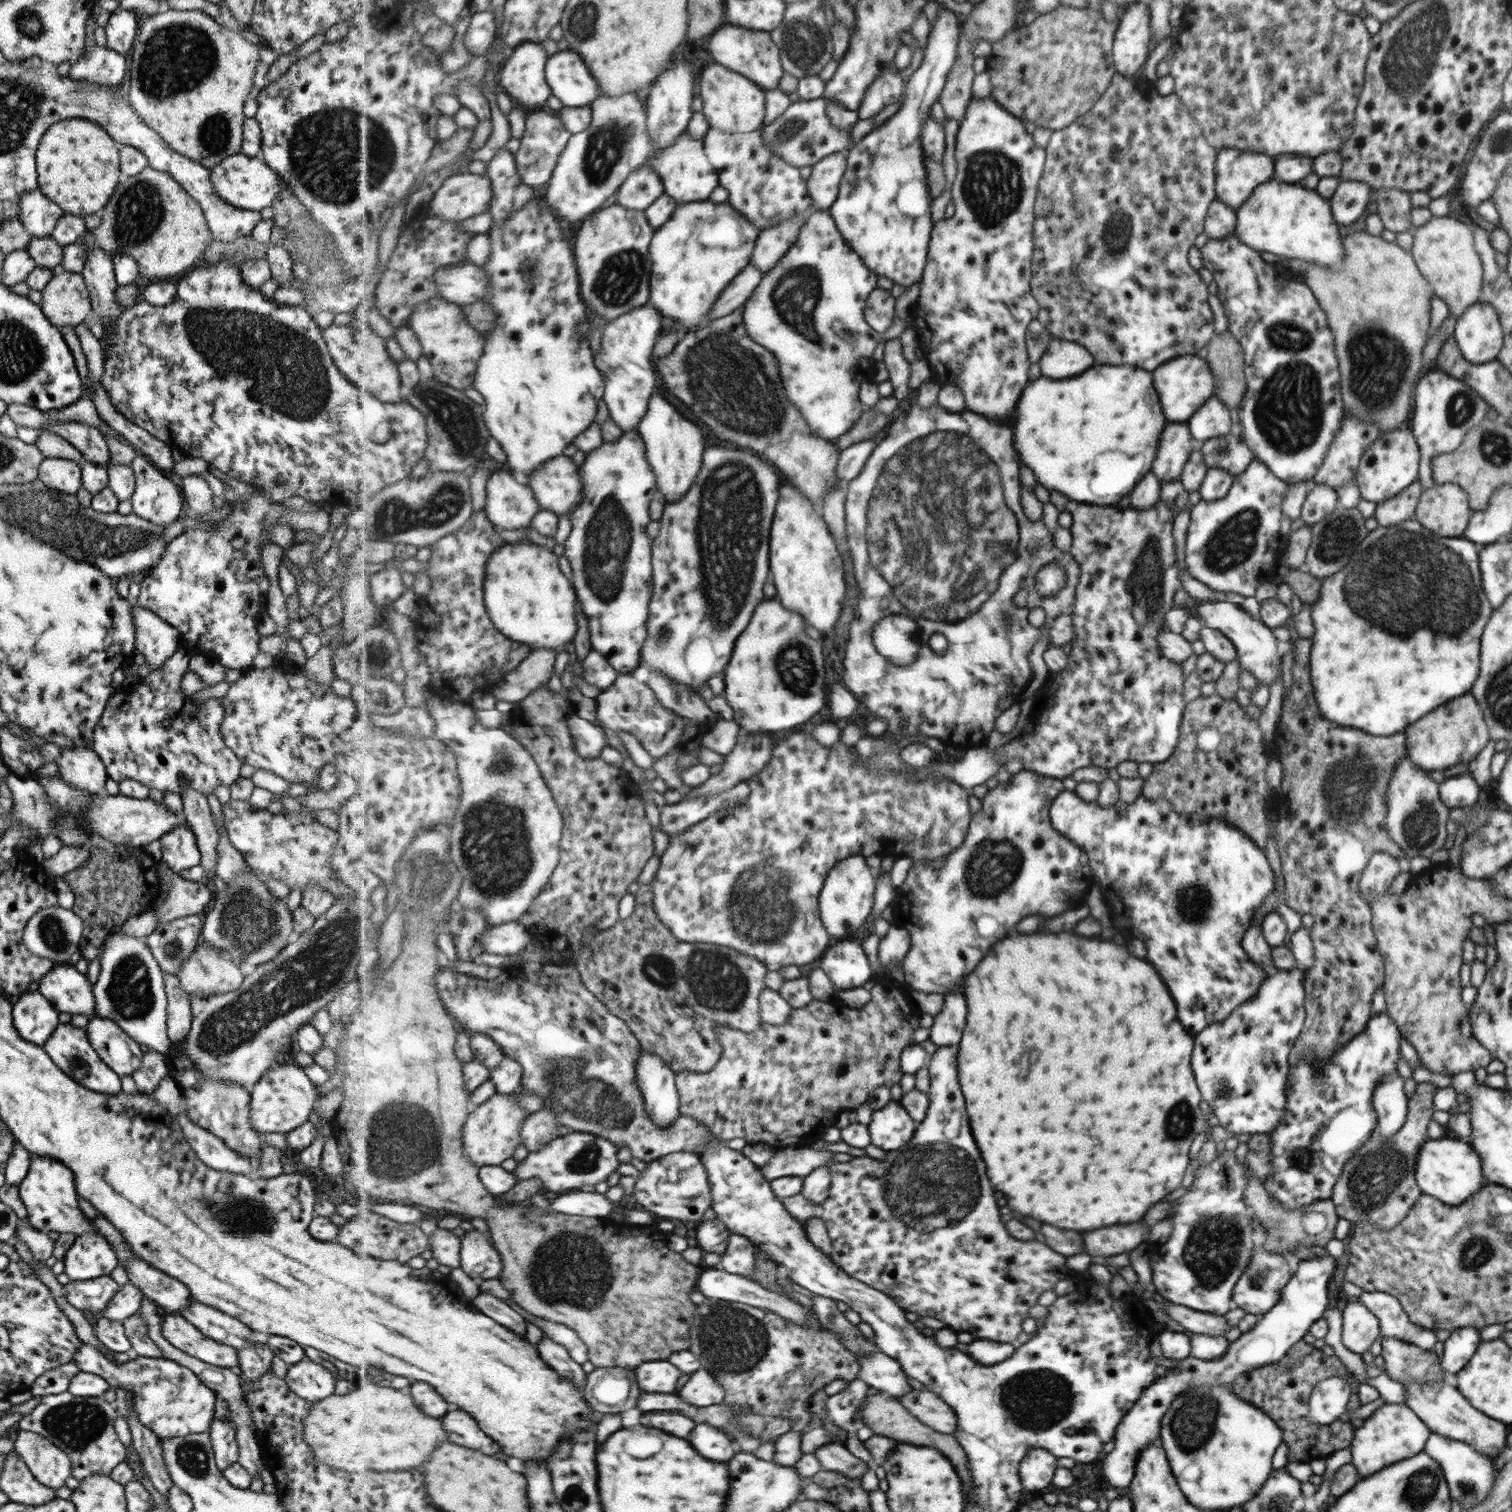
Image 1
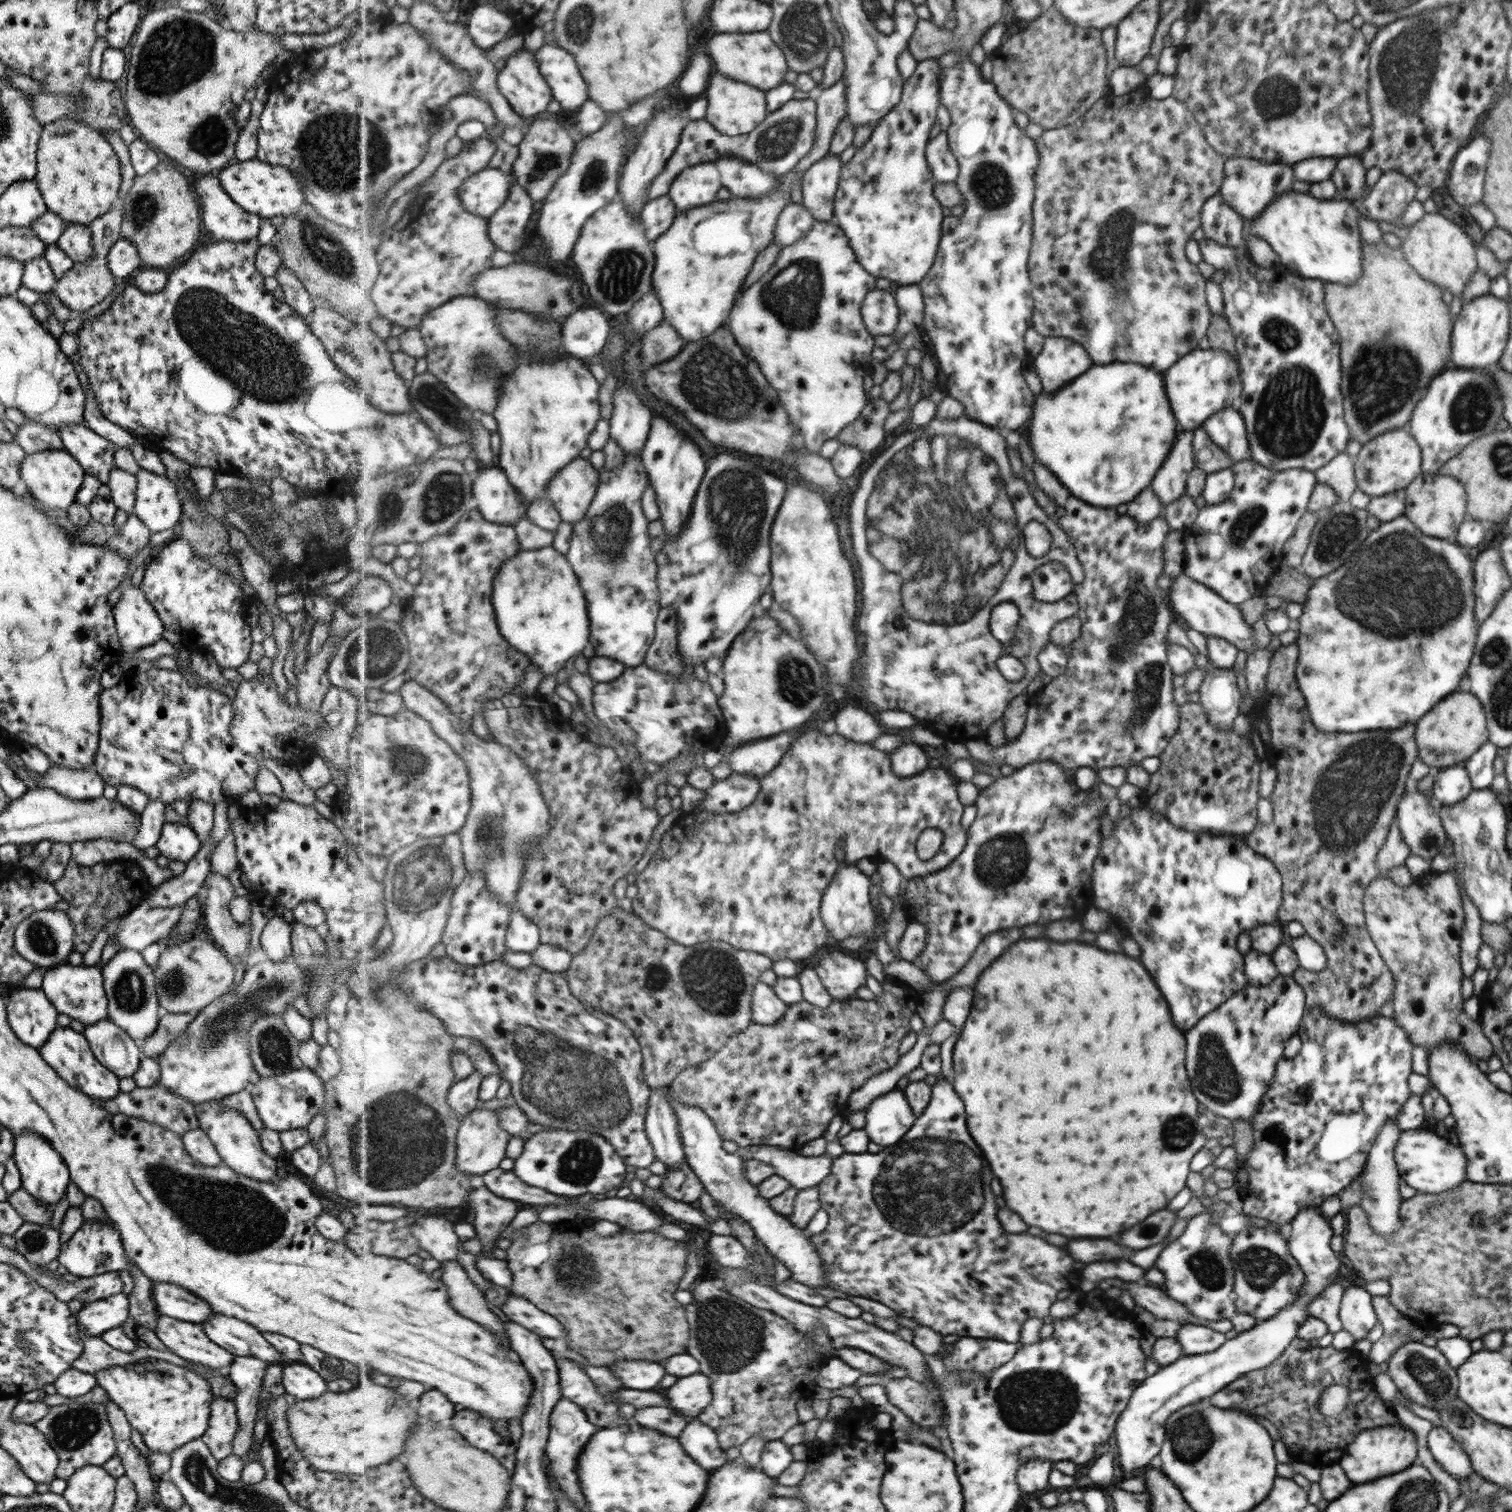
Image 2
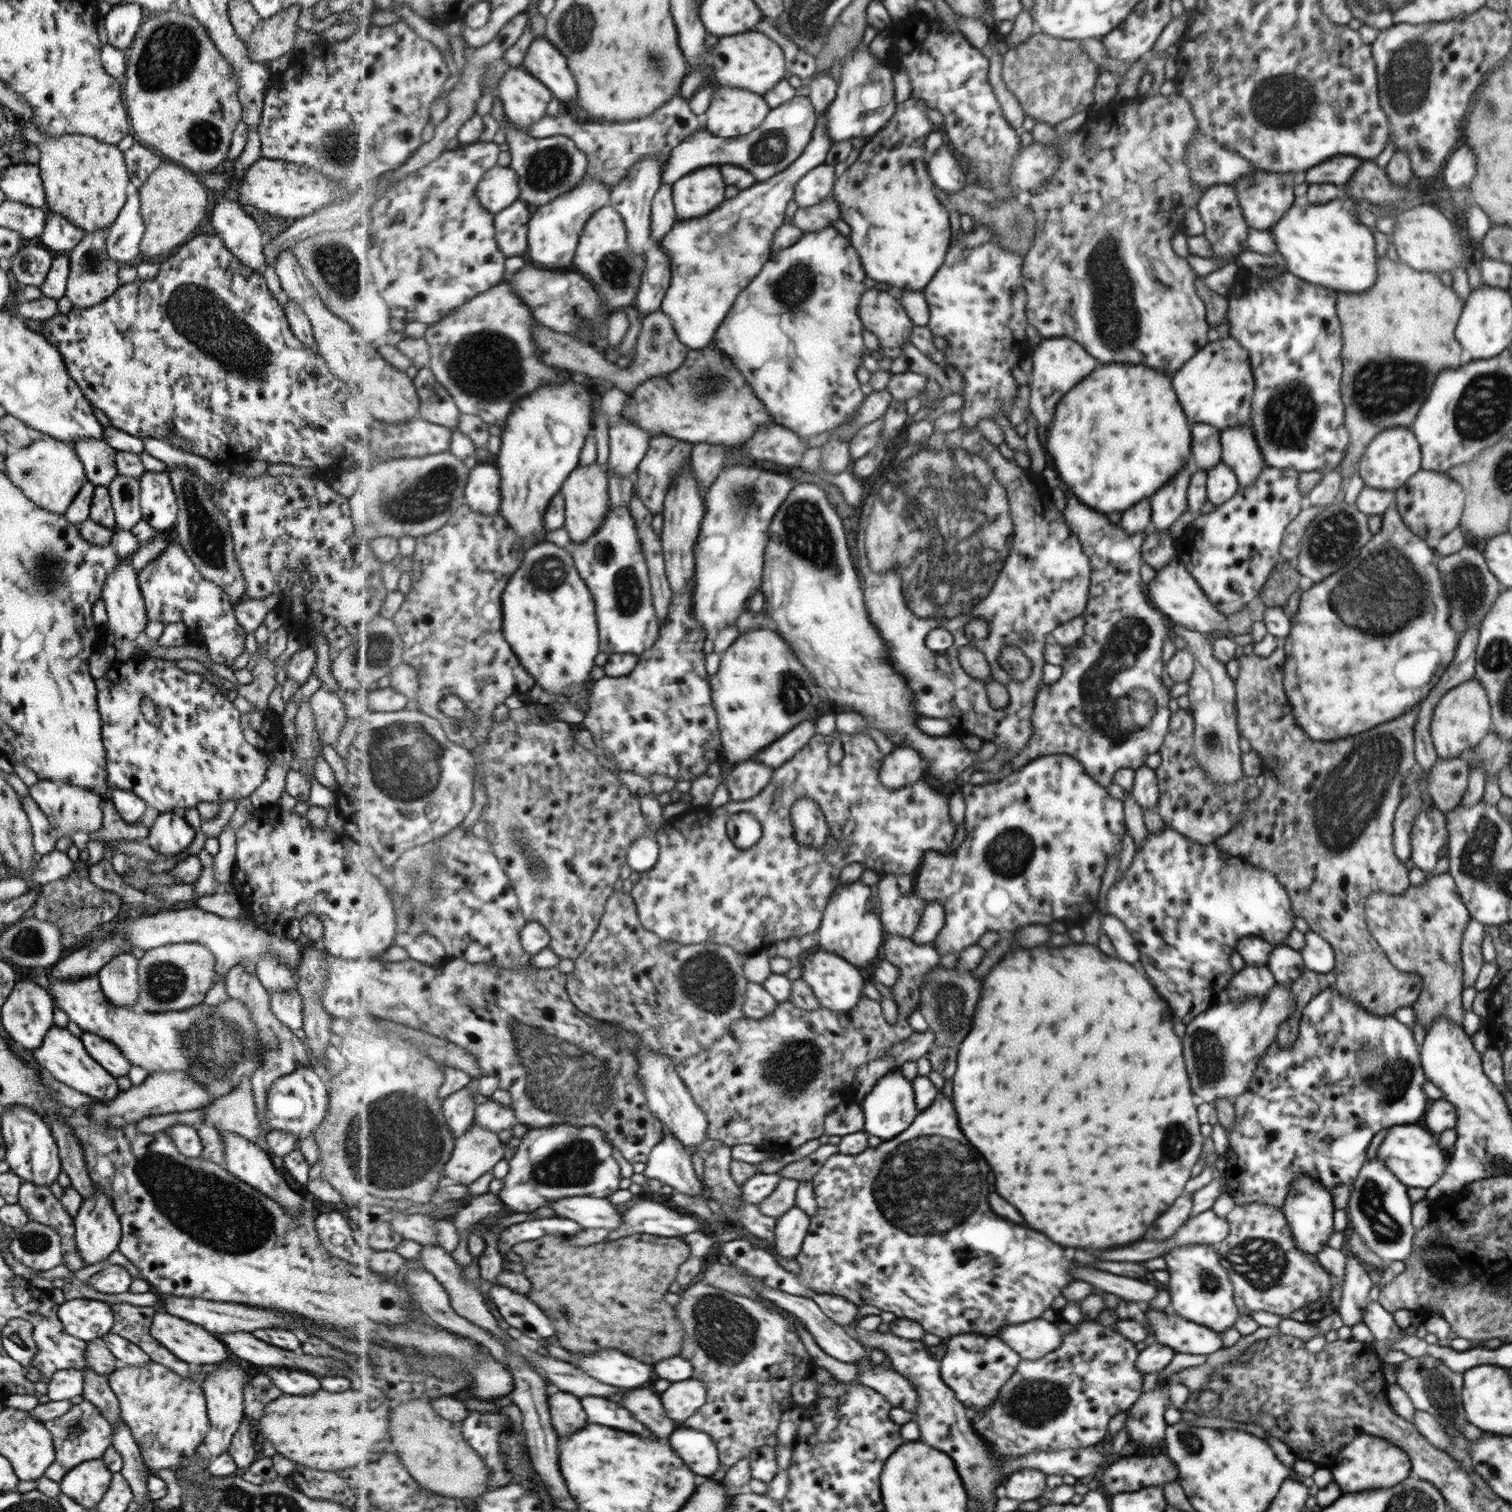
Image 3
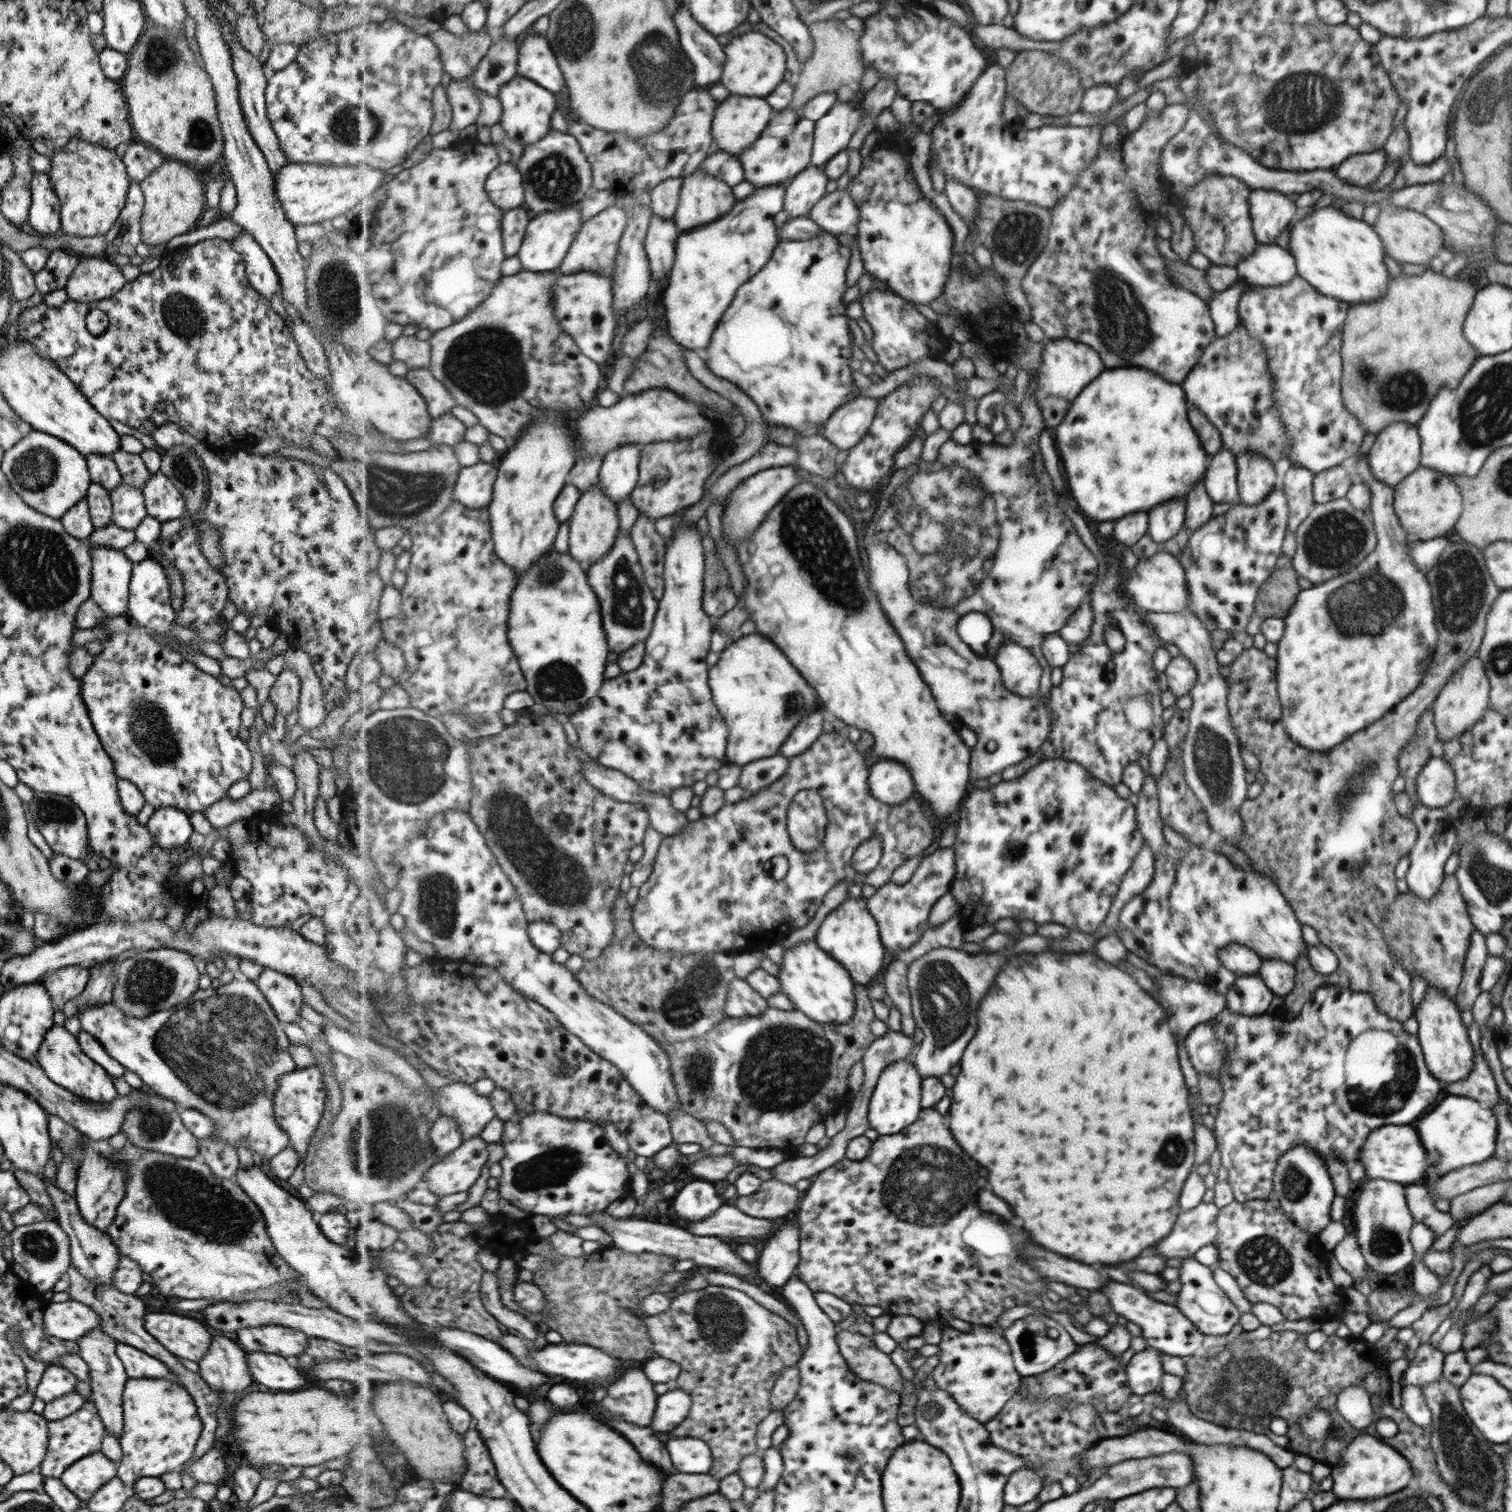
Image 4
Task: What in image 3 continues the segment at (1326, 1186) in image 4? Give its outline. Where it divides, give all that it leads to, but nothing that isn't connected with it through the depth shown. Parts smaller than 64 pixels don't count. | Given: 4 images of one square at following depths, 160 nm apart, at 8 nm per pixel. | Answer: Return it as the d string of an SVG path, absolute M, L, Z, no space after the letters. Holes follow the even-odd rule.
M1303 1173L1291 1180L1289 1192L1285 1196L1285 1204L1280 1206L1280 1210L1290 1225L1290 1231L1294 1235L1294 1241L1297 1243L1298 1249L1314 1257L1316 1252L1326 1246L1327 1240L1334 1232L1332 1229L1334 1209L1333 1195L1330 1191L1318 1179L1308 1177Z

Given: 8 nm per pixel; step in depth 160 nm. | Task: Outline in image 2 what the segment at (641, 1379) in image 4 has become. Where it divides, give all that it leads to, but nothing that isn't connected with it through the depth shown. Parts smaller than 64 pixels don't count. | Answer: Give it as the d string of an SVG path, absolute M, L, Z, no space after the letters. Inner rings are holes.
M651 1406L651 1408L641 1408L637 1410L635 1418L639 1420L639 1424L647 1426L647 1428L653 1428L653 1430L659 1430L667 1436L679 1436L683 1432L683 1428L689 1424L685 1416L679 1414L673 1407L669 1406Z

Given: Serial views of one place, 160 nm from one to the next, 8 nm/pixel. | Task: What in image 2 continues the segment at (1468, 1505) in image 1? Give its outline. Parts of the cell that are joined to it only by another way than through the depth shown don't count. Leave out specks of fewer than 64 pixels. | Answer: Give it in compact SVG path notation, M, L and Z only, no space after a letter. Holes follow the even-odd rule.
M1432 1427L1427 1435L1427 1448L1440 1467L1457 1482L1473 1476L1473 1465L1463 1448L1445 1427Z

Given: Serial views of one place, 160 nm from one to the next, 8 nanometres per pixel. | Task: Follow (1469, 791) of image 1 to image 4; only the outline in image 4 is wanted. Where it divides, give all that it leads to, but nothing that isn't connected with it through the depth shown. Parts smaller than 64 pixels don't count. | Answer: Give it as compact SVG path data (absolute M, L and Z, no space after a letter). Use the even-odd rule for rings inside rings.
M1430 756L1417 773L1414 790L1421 805L1441 809L1457 796L1453 767L1443 757Z

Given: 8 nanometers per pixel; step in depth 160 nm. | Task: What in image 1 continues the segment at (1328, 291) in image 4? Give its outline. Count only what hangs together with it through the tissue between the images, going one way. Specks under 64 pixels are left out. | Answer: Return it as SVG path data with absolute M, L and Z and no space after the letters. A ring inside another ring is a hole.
M1271 178L1254 189L1249 200L1236 209L1238 224L1235 225L1235 236L1256 251L1269 252L1283 258L1297 258L1309 264L1337 267L1346 258L1342 238L1337 231L1338 222L1334 219L1328 199L1323 198L1314 189L1307 189L1300 183L1283 183Z

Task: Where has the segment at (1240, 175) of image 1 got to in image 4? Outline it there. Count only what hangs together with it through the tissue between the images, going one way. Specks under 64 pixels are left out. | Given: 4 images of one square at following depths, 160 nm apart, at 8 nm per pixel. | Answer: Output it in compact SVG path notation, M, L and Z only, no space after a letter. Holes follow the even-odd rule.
M1251 189L1250 219L1261 245L1273 244L1295 214L1295 206L1281 191Z

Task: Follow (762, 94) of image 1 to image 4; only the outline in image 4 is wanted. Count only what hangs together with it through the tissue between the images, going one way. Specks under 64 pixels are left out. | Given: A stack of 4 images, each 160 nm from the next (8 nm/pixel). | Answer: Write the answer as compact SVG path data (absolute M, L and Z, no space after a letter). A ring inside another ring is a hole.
M732 94L727 100L718 103L715 113L712 135L717 149L733 155L741 155L759 140L773 116L775 116L775 110L766 98Z

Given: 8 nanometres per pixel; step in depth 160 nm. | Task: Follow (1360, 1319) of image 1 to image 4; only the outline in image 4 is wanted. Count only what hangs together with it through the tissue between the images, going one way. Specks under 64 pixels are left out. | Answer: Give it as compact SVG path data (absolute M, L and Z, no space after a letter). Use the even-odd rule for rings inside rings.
M1353 1231L1345 1233L1332 1249L1332 1254L1339 1266L1350 1274L1353 1283L1358 1278L1370 1278Z

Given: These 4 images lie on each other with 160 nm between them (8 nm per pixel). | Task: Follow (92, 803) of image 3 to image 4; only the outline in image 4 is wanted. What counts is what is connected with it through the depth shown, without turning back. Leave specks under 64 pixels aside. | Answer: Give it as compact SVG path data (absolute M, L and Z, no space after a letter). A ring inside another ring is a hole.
M35 792L30 803L28 803L28 809L33 825L41 833L53 854L85 863L88 872L100 871L98 868L99 855L94 854L91 858L88 858L87 852L85 852L88 840L87 824L83 813L77 806L59 795Z

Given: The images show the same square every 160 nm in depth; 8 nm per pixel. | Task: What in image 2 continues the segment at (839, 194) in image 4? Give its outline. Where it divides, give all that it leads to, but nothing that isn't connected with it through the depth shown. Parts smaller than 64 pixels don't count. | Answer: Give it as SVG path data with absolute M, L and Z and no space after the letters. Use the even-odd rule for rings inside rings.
M789 204L779 217L772 244L779 245L782 250L786 246L795 244L812 229L815 221L813 213L807 210L803 204Z

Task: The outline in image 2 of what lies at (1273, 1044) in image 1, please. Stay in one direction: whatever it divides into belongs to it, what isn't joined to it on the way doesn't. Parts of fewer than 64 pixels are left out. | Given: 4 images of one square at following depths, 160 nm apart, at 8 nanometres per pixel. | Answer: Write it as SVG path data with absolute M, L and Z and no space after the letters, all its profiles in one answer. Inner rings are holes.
M1278 975L1265 986L1245 986L1185 1032L1186 1069L1191 1089L1198 1102L1214 1115L1223 1116L1230 1121L1251 1122L1262 1110L1261 1100L1270 1088L1275 1066L1284 1058L1281 1053L1283 1044L1293 1033L1297 1033L1302 1017L1305 1016L1303 989L1292 980L1292 977L1293 975Z

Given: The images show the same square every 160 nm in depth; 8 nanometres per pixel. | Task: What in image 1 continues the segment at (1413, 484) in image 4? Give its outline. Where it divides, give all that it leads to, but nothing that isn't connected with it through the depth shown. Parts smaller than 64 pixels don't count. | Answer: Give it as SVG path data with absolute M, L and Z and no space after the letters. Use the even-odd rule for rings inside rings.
M1433 484L1427 490L1420 490L1419 498L1416 502L1414 518L1417 522L1423 522L1423 526L1427 530L1432 531L1435 535L1440 535L1447 538L1455 538L1462 536L1467 527L1467 520L1470 520L1469 507L1465 491L1455 484Z

